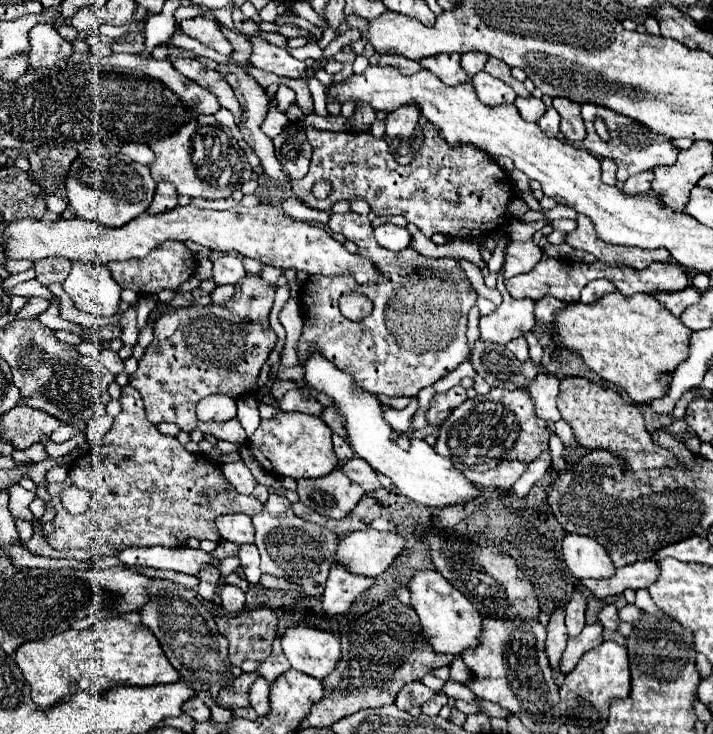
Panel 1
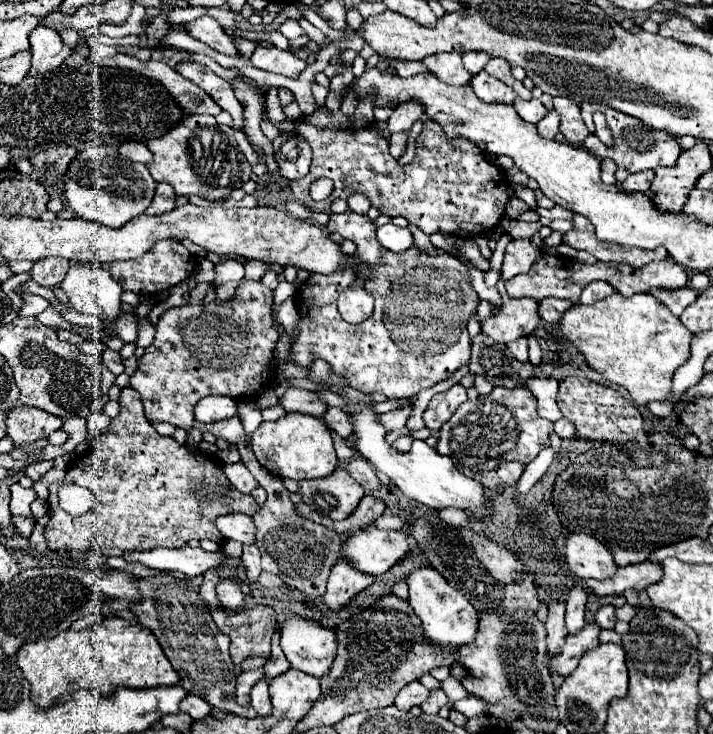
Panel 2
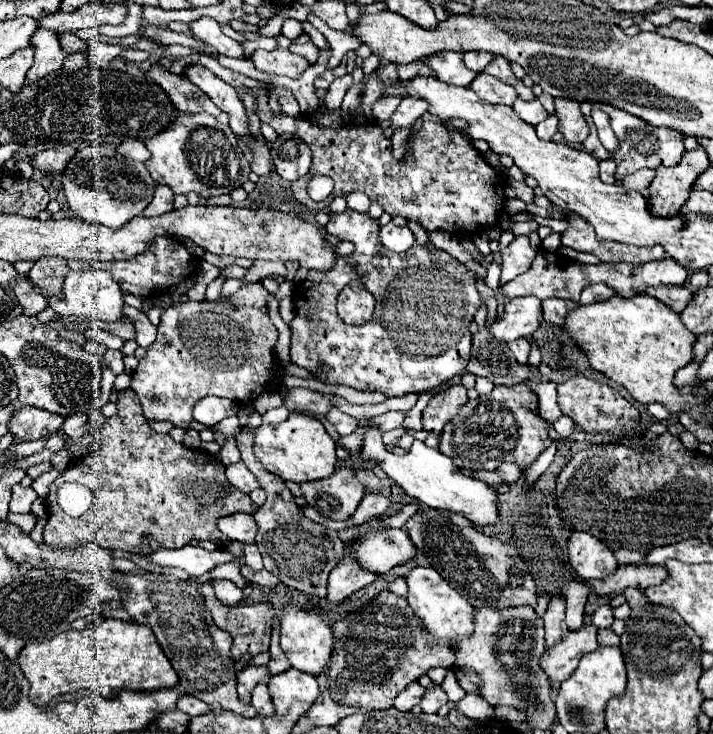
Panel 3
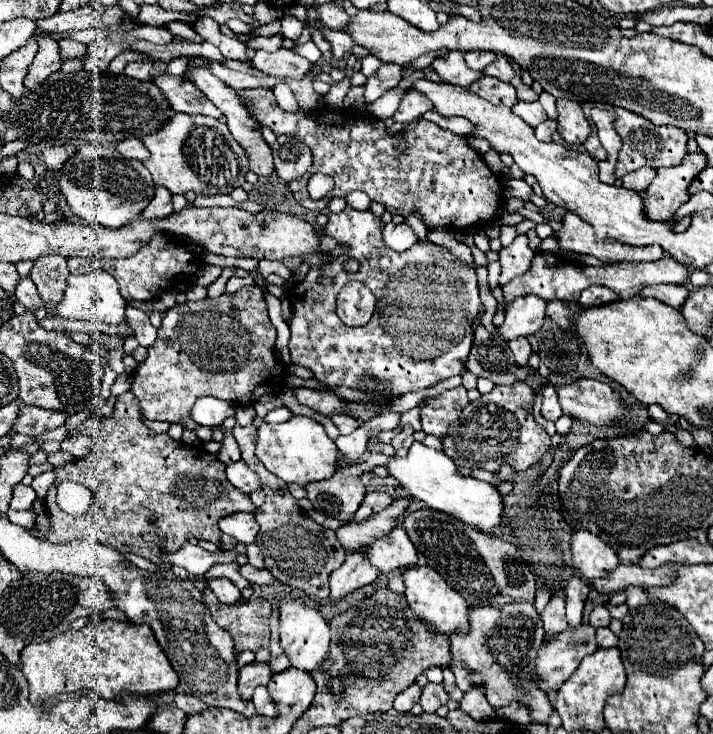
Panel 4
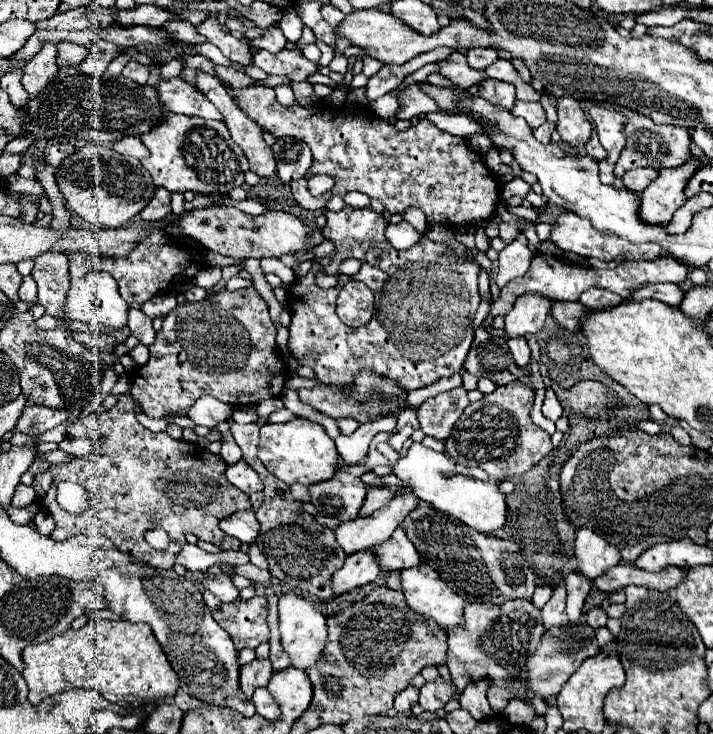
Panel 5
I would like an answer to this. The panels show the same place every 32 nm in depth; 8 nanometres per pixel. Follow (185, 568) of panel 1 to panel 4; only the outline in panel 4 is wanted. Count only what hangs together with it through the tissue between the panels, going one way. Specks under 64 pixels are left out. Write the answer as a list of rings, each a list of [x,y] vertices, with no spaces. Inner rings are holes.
[[[184,544],[178,552],[174,552],[174,554],[162,552],[160,556],[166,558],[168,562],[172,562],[172,566],[186,568],[194,576],[206,574],[214,564],[220,564],[220,562],[224,562],[224,564],[230,564],[230,562],[246,564],[248,562],[248,556],[242,554],[242,552],[218,550],[218,552],[212,554],[212,552],[206,552],[206,550],[202,550],[200,546],[194,546],[194,544]]]

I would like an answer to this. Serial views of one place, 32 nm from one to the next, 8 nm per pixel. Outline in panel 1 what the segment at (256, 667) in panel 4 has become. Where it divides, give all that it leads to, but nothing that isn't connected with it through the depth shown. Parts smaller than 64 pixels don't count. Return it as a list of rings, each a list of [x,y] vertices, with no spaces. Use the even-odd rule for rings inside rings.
[[[244,672],[242,676],[238,676],[236,680],[234,680],[234,684],[232,684],[232,688],[228,688],[228,692],[220,692],[220,700],[218,700],[218,704],[220,706],[240,706],[240,708],[244,708],[244,706],[248,706],[250,704],[250,700],[248,700],[248,690],[250,690],[250,686],[254,684],[254,680],[258,678],[260,674],[258,672]]]

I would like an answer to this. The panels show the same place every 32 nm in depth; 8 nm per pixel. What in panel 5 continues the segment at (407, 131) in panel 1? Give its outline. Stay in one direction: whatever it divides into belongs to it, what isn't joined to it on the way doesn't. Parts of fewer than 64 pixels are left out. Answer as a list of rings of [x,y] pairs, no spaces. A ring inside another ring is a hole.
[[[420,84],[398,88],[394,90],[394,94],[398,98],[398,112],[396,112],[398,120],[410,120],[414,116],[420,116],[420,112],[440,112],[436,100],[428,96],[424,88],[420,88]]]

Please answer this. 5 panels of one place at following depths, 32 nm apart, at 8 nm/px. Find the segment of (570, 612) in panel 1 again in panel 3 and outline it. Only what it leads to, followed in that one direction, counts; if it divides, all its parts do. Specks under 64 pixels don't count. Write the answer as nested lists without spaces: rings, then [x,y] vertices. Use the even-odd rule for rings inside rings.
[[[572,580],[566,590],[566,624],[570,630],[576,630],[584,622],[584,604],[588,598],[588,584],[582,580]]]

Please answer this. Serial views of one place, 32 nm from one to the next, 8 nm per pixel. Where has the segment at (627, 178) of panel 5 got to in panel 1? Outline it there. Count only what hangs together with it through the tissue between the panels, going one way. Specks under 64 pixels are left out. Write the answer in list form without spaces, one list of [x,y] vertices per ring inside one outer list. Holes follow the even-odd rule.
[[[646,170],[646,172],[640,172],[640,174],[630,176],[630,178],[624,182],[622,190],[624,190],[626,194],[632,194],[632,196],[634,196],[634,194],[642,194],[642,192],[650,192],[652,180],[654,180],[654,172],[652,172],[652,170]]]

